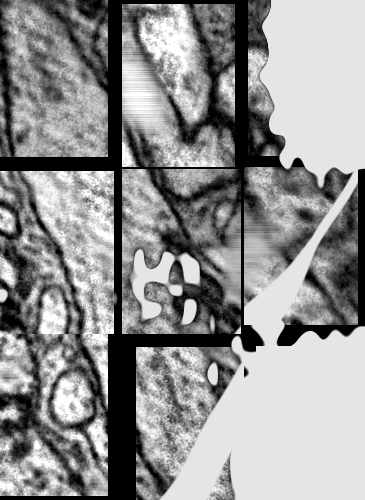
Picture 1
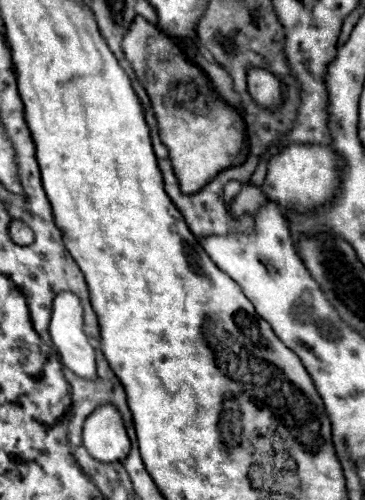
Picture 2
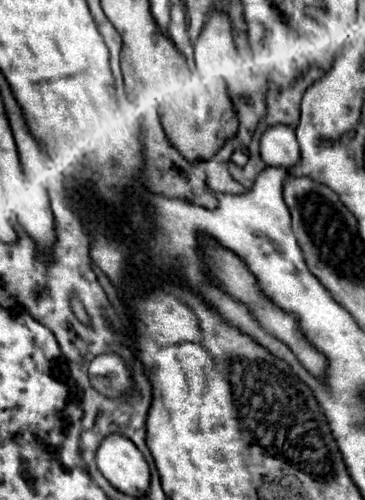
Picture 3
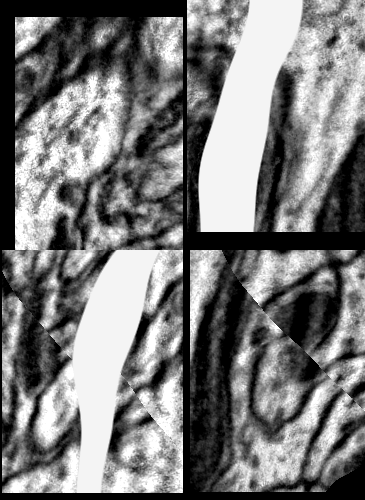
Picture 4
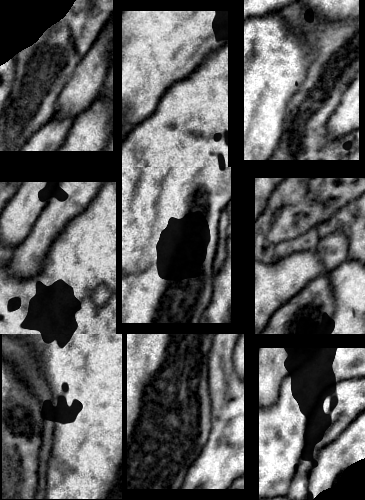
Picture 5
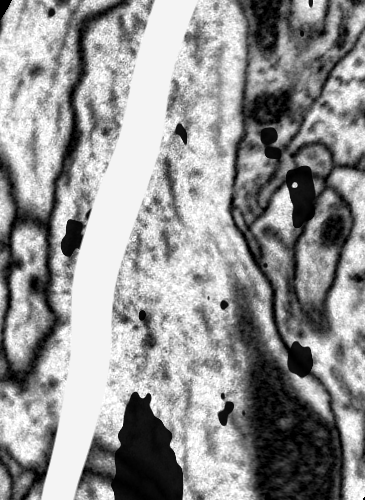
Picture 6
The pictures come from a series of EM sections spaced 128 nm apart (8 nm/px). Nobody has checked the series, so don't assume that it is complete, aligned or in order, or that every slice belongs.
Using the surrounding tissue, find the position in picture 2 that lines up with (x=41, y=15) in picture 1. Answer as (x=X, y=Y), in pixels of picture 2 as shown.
(x=69, y=35)

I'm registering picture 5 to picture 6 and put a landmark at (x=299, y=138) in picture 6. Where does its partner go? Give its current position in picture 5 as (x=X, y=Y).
(x=335, y=209)

